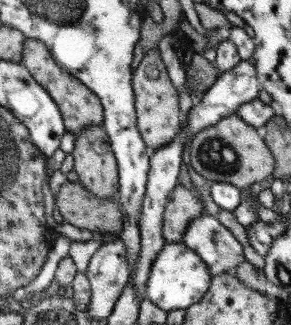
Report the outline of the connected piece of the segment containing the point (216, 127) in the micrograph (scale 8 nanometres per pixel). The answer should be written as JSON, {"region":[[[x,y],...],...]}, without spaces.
{"region":[[[236,113],[217,120],[191,138],[188,162],[208,182],[231,184],[241,190],[250,185],[260,184],[274,168],[274,157],[264,139],[260,138],[256,129],[244,123]]]}

